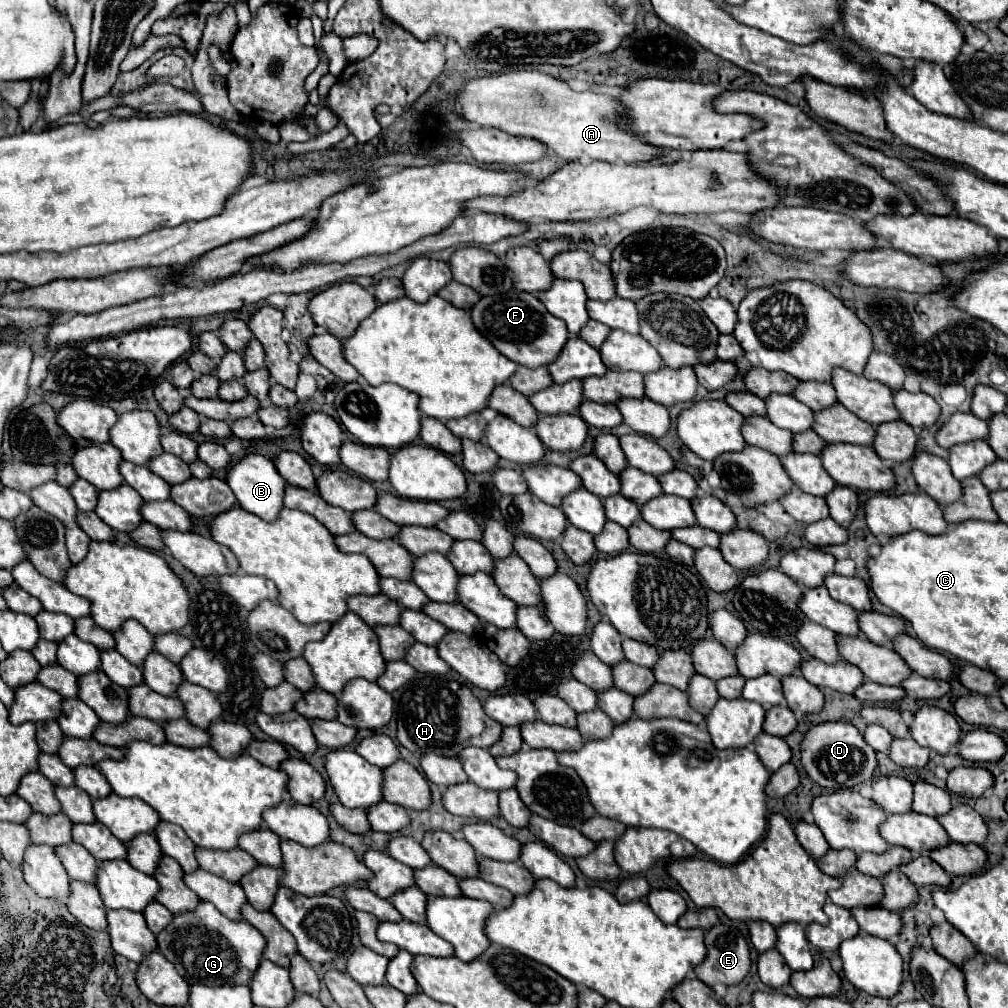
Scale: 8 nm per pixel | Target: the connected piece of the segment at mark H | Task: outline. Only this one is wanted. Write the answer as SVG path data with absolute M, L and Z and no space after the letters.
M417 675L413 681L393 693L397 715L397 739L413 755L435 753L443 757L459 759L459 753L467 747L489 749L501 739L503 727L489 719L481 701L471 693L467 685L435 675Z

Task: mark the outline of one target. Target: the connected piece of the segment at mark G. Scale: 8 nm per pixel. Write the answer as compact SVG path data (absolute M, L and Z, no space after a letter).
M201 901L193 913L177 915L171 925L157 935L159 953L169 959L189 985L249 985L263 961L265 937L247 921L231 921L211 903Z

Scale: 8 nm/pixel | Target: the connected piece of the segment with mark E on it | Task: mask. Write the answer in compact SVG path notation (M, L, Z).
M715 925L705 933L707 957L699 969L697 979L709 987L723 983L727 987L739 985L751 969L751 951L745 937L729 925Z

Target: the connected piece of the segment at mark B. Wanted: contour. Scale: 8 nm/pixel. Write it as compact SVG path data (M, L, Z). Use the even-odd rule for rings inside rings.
M247 455L229 469L227 485L233 489L239 505L245 511L255 513L263 521L275 521L283 509L283 495L285 495L285 487L289 483L279 475L279 471L275 469L275 463L271 459L267 459L263 455Z

